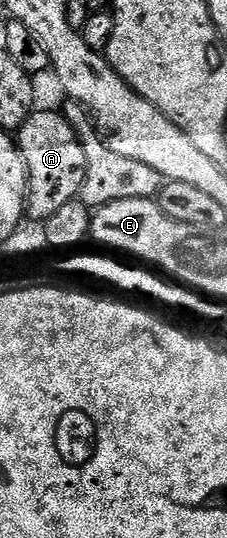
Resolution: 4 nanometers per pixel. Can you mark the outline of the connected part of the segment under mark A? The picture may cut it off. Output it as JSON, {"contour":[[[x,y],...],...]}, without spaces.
{"contour":[[[31,112],[16,132],[16,147],[22,153],[30,175],[28,216],[44,222],[64,202],[79,199],[86,181],[86,146],[74,133],[74,128],[58,112]]]}

